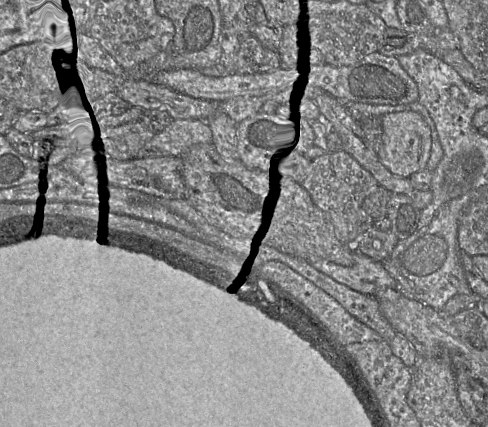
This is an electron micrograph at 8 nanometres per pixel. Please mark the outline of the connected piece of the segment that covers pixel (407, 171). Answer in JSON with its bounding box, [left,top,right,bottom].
[379,111,432,178]

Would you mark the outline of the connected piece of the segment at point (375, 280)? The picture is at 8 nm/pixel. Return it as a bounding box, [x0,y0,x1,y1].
[307,251,398,297]

